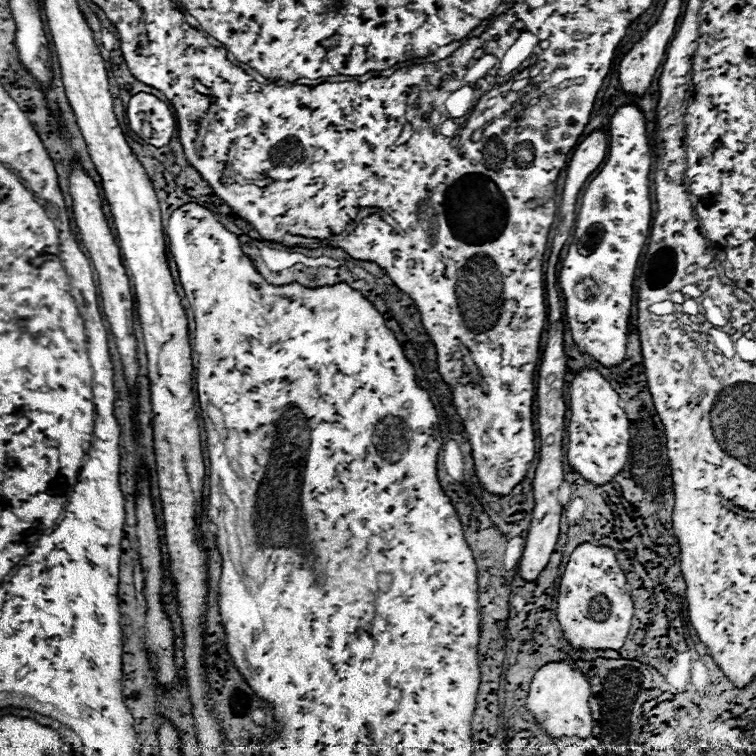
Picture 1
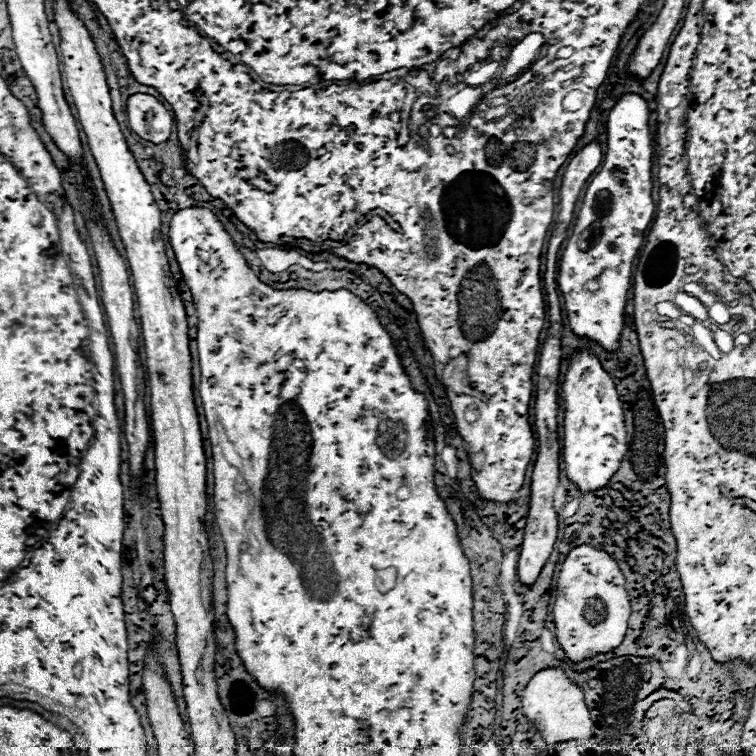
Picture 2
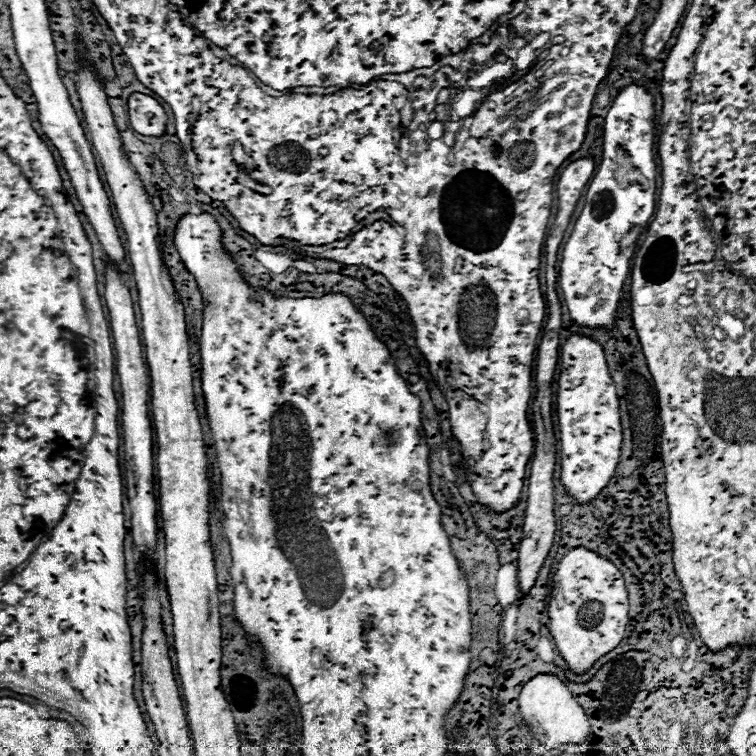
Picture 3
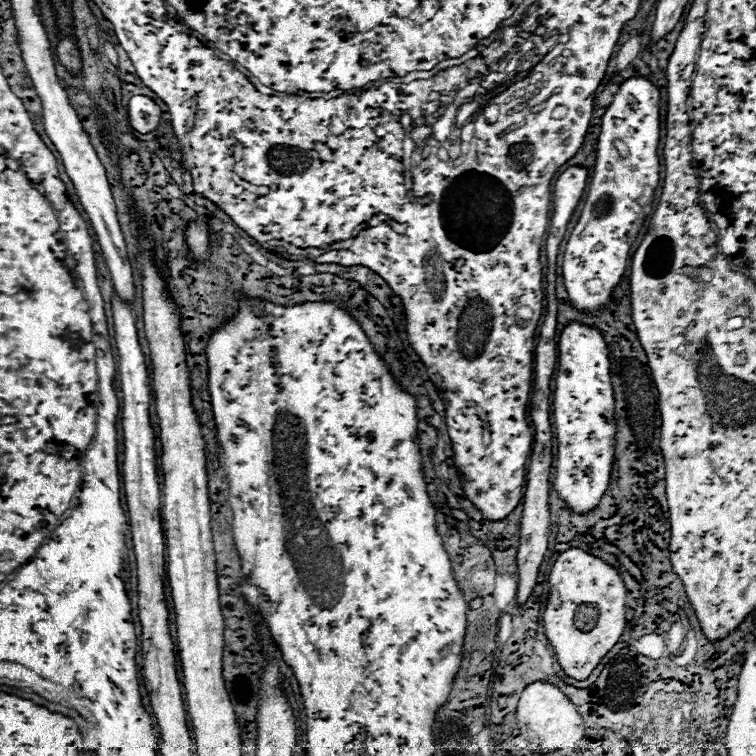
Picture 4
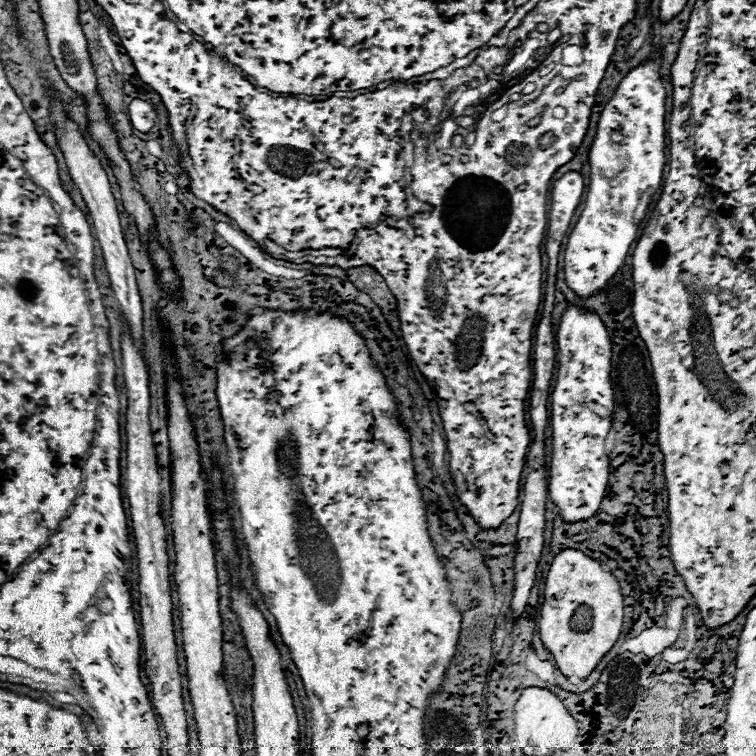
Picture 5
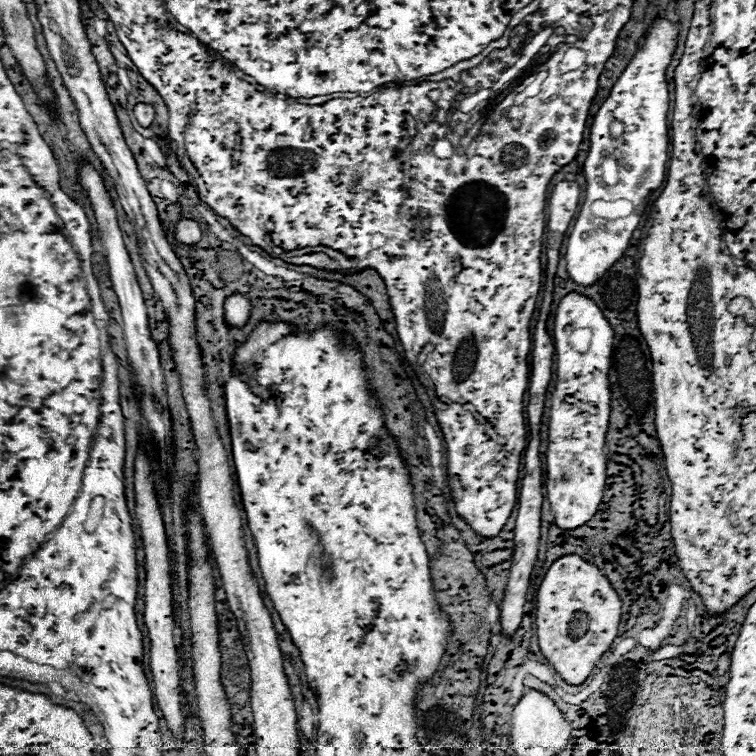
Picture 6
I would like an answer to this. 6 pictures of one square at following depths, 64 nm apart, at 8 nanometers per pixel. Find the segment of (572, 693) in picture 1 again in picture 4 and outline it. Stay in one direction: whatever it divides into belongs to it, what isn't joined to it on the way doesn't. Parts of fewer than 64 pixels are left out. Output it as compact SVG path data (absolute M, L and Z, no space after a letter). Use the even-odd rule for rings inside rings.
M544 682L528 684L516 706L516 722L532 750L538 754L554 752L562 746L574 746L584 738L584 722L580 714L576 712L574 704L554 684Z

